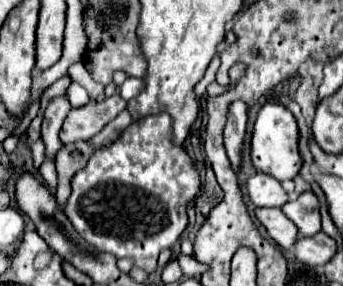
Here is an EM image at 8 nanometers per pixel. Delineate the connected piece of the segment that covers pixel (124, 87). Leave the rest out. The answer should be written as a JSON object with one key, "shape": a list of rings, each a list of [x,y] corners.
{"shape":[[[130,77],[130,79],[126,79],[126,81],[120,85],[120,95],[128,101],[130,97],[138,95],[140,89],[144,89],[144,81],[142,81],[142,79],[136,79],[136,77]]]}

